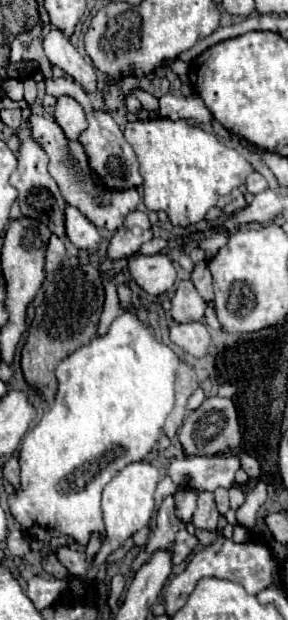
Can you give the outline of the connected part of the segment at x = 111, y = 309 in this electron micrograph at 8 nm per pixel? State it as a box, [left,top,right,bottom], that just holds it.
[98,282,122,334]

